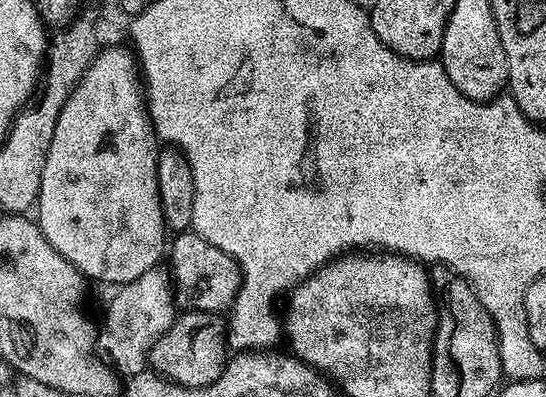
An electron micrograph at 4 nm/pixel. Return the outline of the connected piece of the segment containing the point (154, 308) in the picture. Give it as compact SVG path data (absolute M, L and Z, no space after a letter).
M155 267L144 271L140 279L121 286L115 292L118 294L106 305L106 318L103 319L102 325L100 321L100 328L96 333L97 352L105 358L109 368L123 378L136 375L147 368L150 349L174 322L176 294L172 288L171 274L163 269Z

